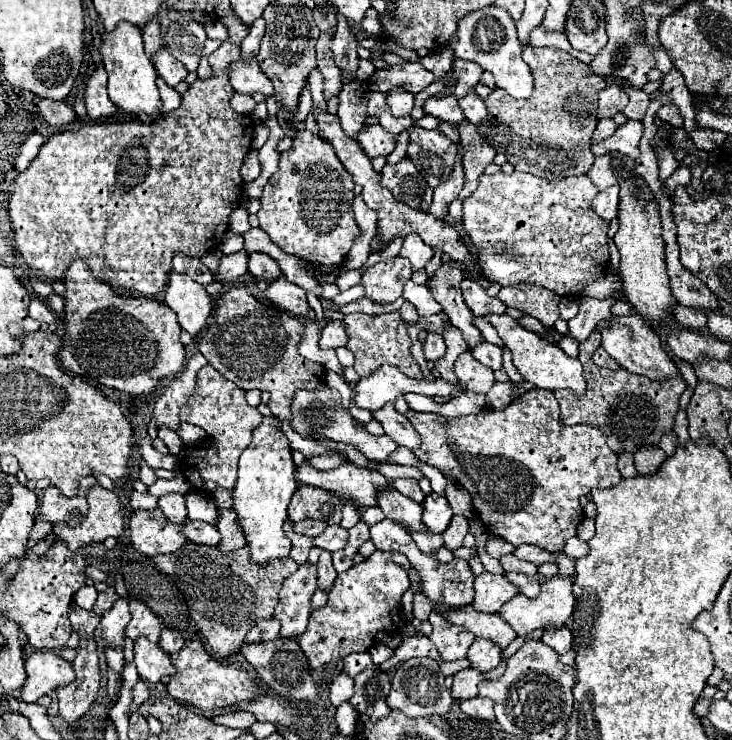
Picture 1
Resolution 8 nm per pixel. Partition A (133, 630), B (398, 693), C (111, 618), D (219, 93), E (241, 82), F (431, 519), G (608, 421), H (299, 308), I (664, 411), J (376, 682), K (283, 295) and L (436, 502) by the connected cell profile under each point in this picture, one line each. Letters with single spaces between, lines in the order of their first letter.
A
B
C
D
E
F L
G I
H K
J

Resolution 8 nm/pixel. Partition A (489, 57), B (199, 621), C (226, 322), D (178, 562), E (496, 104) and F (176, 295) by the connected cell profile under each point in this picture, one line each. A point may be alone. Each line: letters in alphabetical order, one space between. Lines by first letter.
A
B D
C
E
F

